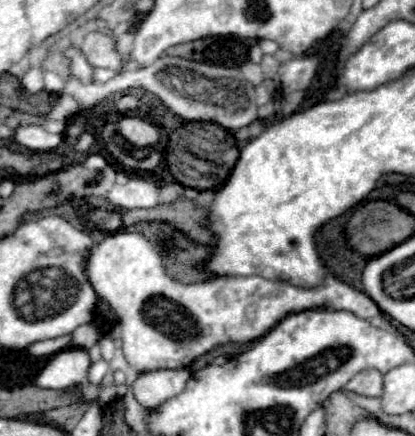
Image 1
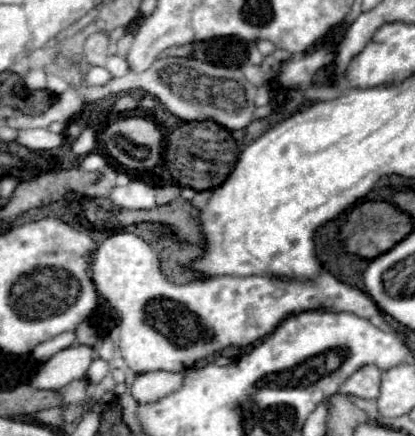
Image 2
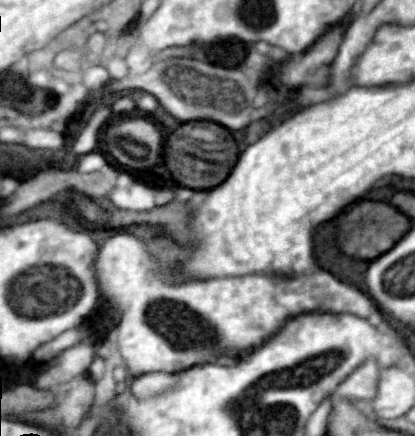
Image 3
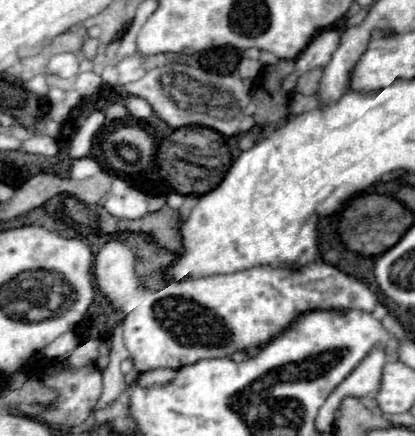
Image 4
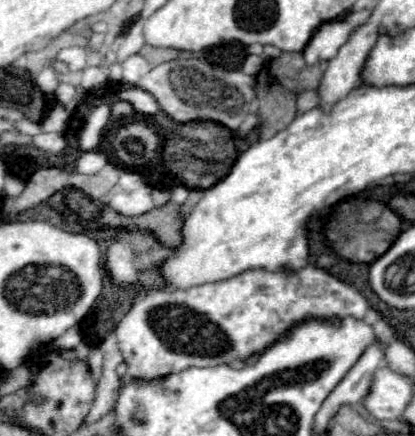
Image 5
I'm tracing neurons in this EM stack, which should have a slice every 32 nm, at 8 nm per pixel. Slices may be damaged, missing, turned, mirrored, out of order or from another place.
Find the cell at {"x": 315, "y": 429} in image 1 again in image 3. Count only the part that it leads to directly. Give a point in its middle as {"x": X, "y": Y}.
{"x": 317, "y": 424}

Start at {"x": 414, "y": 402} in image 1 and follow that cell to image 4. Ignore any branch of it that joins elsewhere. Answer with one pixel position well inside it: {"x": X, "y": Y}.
{"x": 401, "y": 387}

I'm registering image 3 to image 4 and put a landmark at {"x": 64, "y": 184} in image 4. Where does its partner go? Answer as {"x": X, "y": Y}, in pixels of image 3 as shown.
{"x": 70, "y": 178}

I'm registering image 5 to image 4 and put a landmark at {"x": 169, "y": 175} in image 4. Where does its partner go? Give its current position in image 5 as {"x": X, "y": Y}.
{"x": 175, "y": 169}

